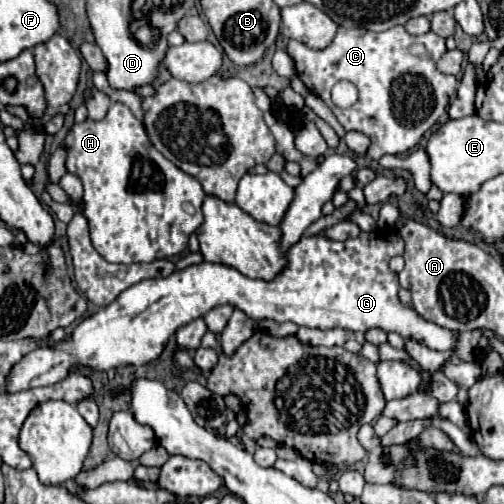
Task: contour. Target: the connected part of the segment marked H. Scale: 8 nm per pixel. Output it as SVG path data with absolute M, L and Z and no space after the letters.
M114 103L100 121L86 119L84 123L74 123L64 137L62 147L66 149L66 171L80 177L84 185L82 213L88 219L92 245L108 263L150 263L156 259L170 259L186 251L188 237L204 221L202 203L206 193L196 177L184 173L154 149L144 125L126 105Z

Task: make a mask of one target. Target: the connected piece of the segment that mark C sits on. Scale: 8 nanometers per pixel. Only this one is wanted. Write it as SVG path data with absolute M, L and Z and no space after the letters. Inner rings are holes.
M340 27L332 45L324 51L314 51L300 41L288 43L288 55L294 59L296 73L302 83L314 95L324 99L346 131L360 131L370 137L370 159L380 159L386 153L404 155L444 115L450 95L456 91L456 77L446 75L436 67L444 53L446 43L436 33L410 35L406 29L400 29L394 37L386 37L386 31L376 33L358 27ZM414 43L422 43L426 47L426 55L412 55L410 45ZM342 79L352 81L358 89L358 101L348 109L336 107L330 99L332 87Z

